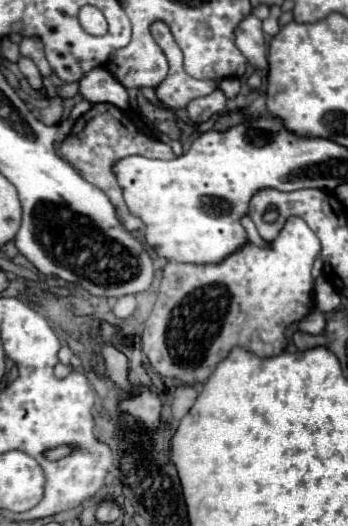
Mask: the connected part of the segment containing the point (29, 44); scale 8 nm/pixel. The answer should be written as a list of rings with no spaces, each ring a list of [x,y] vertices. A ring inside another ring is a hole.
[[[24,37],[24,39],[20,41],[20,53],[22,53],[24,57],[30,57],[30,59],[36,63],[36,67],[38,67],[40,73],[42,73],[42,77],[48,77],[48,75],[52,73],[52,67],[50,67],[50,63],[46,61],[46,55],[44,55],[42,41],[40,41],[38,37]]]

